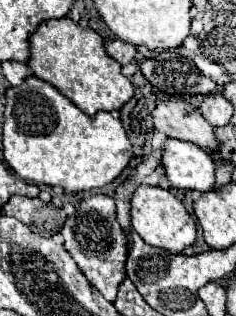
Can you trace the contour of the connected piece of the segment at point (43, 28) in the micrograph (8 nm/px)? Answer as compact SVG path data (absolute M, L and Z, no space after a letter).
M69 17L39 25L31 37L31 59L27 65L89 117L95 117L99 111L119 111L135 95L135 87L121 73L121 65L107 55L101 35L89 27L79 27Z

